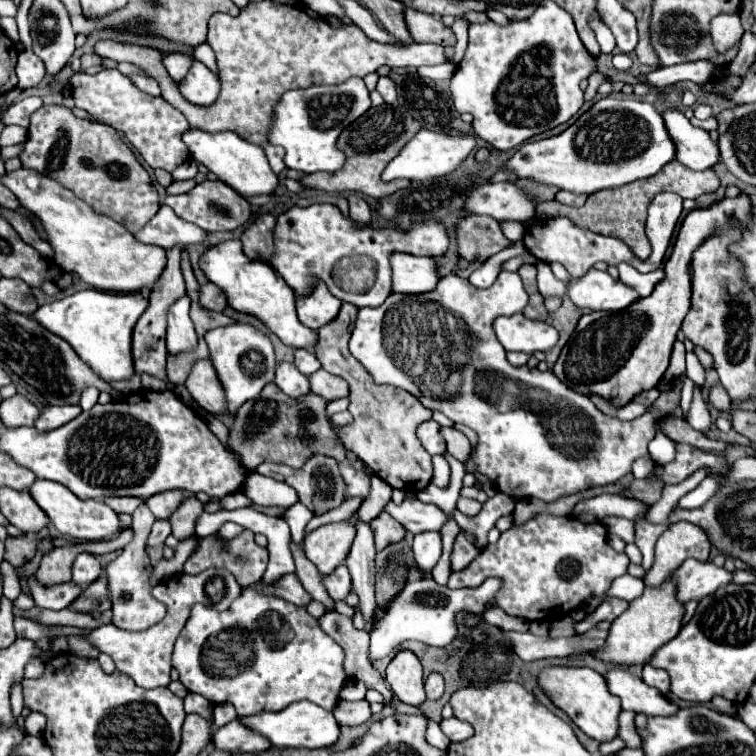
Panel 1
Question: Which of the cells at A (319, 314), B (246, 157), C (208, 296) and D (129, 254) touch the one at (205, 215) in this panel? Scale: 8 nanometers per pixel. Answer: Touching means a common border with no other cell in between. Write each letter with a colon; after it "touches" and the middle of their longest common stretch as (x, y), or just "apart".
A: apart
B: touches (230, 186)
C: apart
D: apart

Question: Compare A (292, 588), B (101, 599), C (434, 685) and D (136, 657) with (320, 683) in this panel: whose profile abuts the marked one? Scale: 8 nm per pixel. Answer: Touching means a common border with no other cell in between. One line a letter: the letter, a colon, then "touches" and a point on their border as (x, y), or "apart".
A: touches (281, 597)
B: apart
C: apart
D: touches (189, 616)

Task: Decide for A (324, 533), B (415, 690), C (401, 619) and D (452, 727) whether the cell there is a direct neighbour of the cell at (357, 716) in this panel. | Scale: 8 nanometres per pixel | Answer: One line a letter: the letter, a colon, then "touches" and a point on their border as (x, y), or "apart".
A: apart
B: apart
C: apart
D: apart

